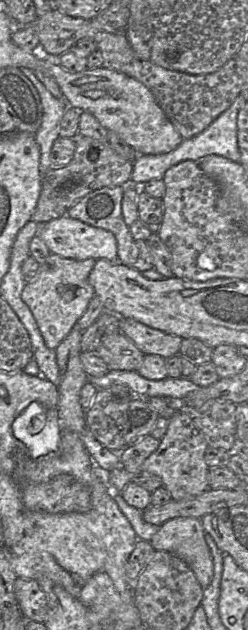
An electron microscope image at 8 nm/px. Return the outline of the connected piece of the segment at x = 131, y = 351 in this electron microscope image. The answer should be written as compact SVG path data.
M121 332L104 334L96 352L107 364L109 371L137 371L145 354Z

